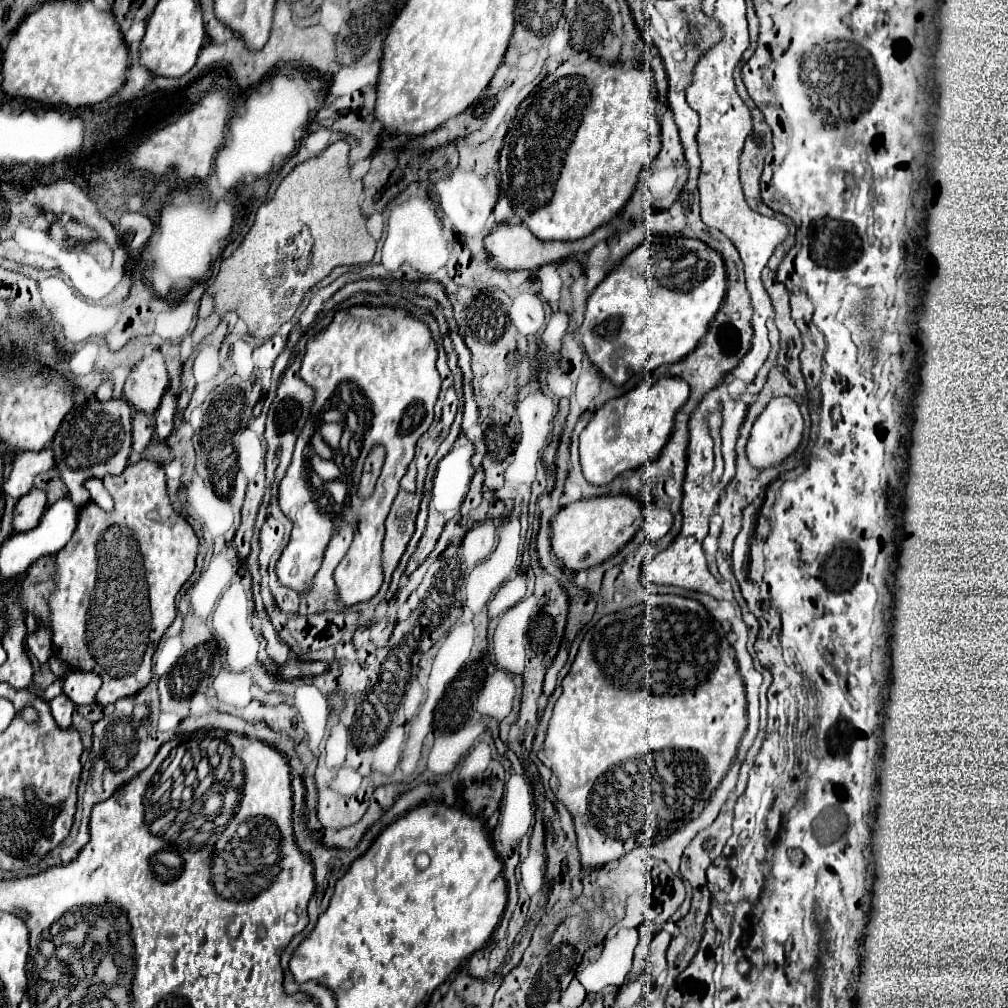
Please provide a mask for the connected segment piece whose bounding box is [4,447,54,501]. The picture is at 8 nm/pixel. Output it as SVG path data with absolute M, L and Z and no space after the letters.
M46 447L42 451L22 451L16 455L12 473L4 483L4 493L12 499L20 499L26 495L34 485L34 477L42 471L48 471L54 467L54 457L52 457L52 447Z

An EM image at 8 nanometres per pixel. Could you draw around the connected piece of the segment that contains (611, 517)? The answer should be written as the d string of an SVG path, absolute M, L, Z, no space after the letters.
M630 495L582 499L566 505L552 521L552 551L570 571L590 569L616 555L644 525L644 505Z

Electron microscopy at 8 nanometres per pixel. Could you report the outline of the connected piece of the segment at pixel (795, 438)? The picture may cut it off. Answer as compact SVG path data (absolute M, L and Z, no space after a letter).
M774 397L770 399L770 403L766 405L766 409L760 413L760 417L756 419L752 433L750 433L750 441L748 441L748 459L750 463L762 471L768 469L776 463L780 463L782 459L786 459L788 455L792 455L796 451L796 447L800 445L802 439L802 415L798 405L790 399L790 397Z

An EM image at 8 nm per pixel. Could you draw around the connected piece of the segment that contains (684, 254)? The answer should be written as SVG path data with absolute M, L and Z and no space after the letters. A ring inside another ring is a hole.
M654 237L636 247L630 255L616 265L608 277L594 289L586 301L584 323L578 329L582 335L582 345L590 361L600 369L600 373L610 379L614 385L624 385L628 377L638 371L652 371L660 365L670 365L686 357L698 341L708 331L708 323L720 309L720 303L726 293L726 267L720 253L710 249L706 243L688 237ZM622 349L618 361L612 359L612 353Z

